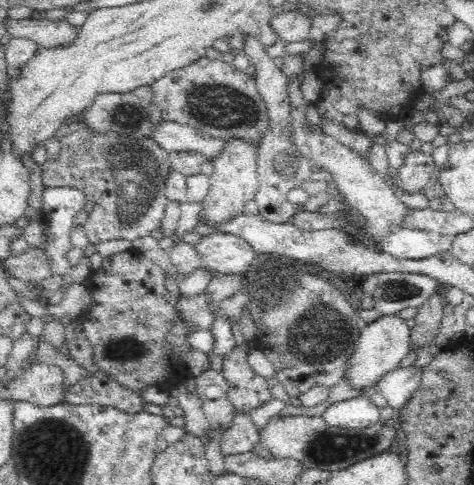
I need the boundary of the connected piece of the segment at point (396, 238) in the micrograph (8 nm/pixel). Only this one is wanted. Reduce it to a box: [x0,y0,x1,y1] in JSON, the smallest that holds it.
[376,228,441,260]

